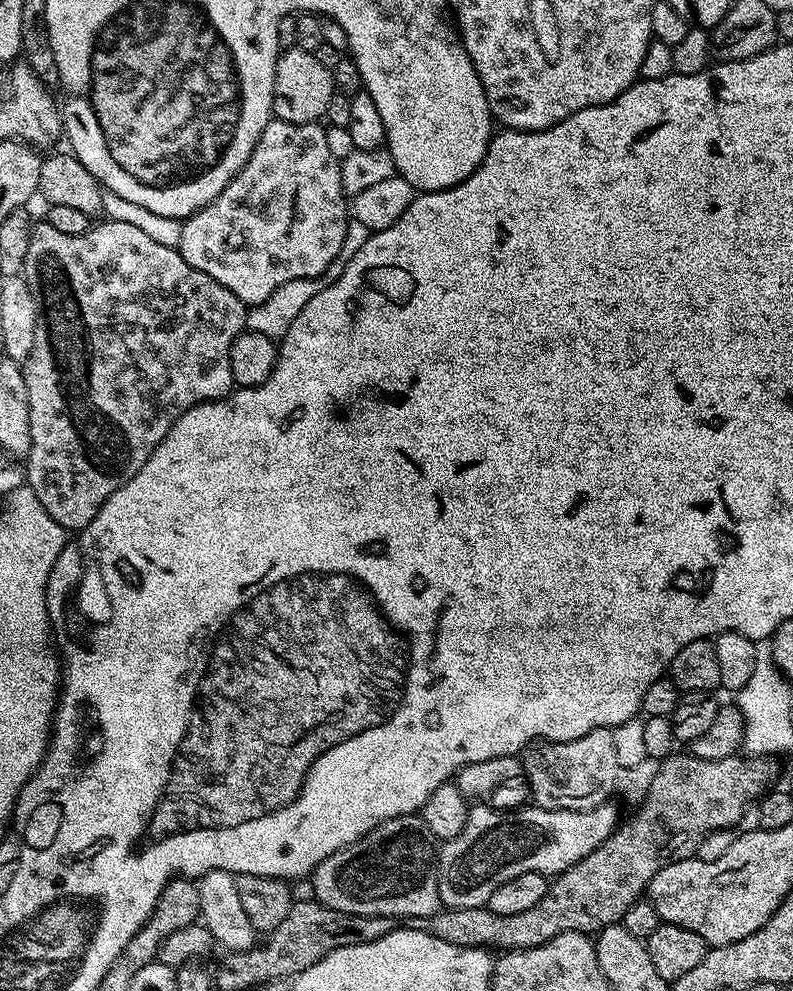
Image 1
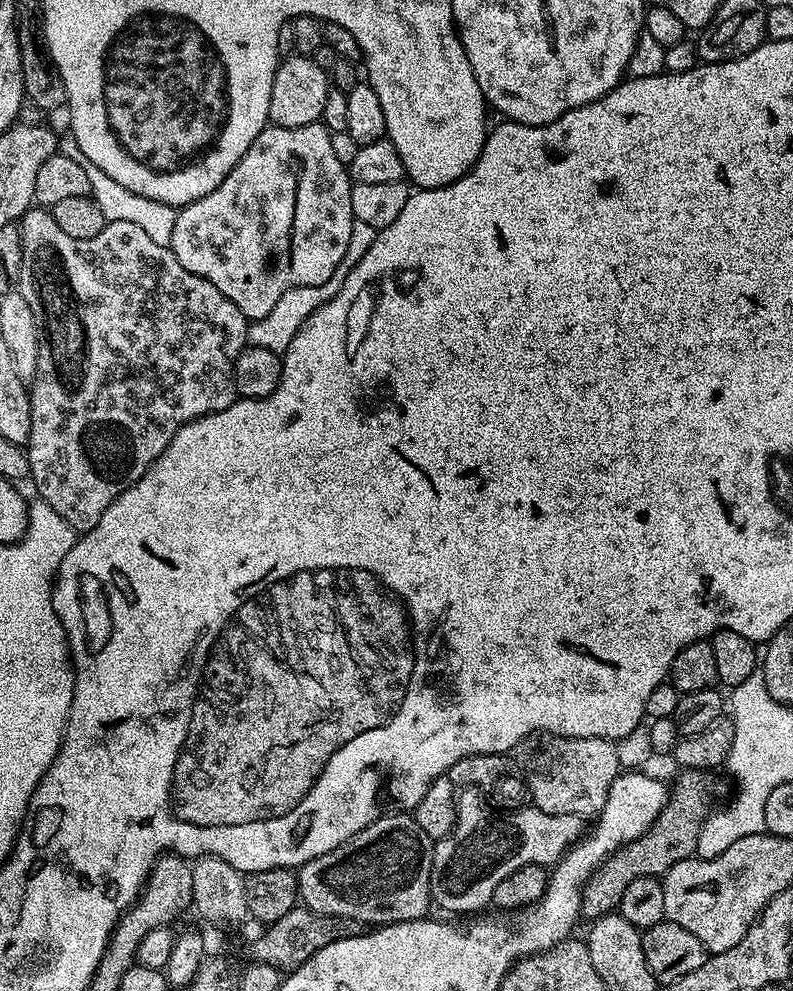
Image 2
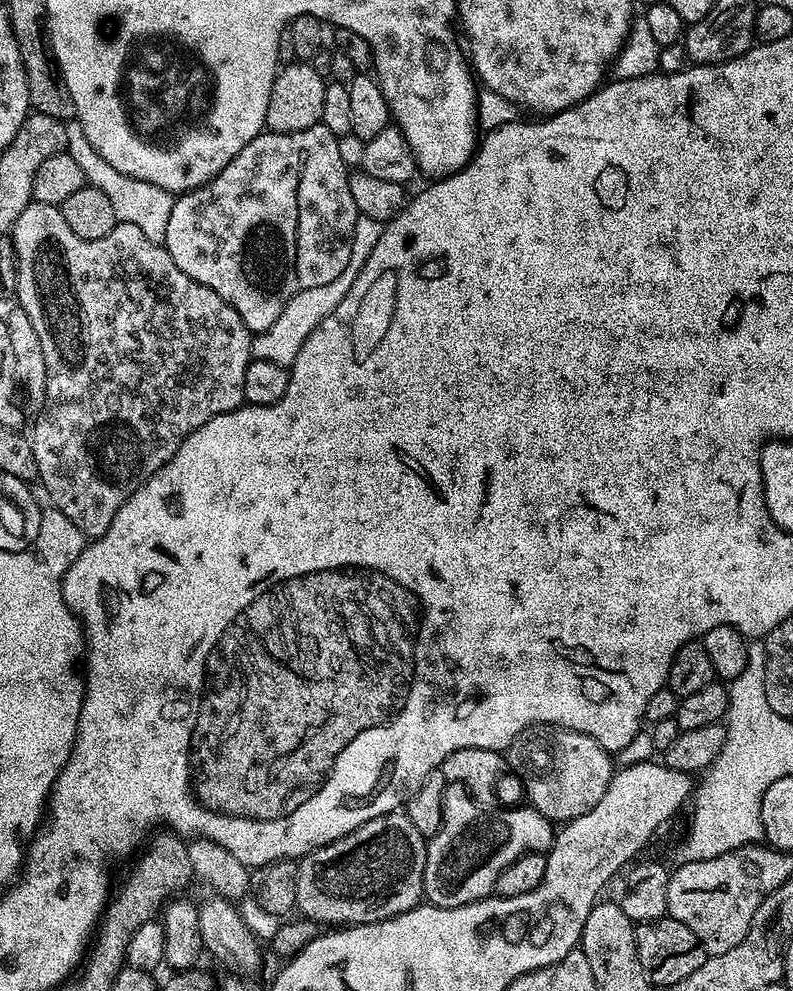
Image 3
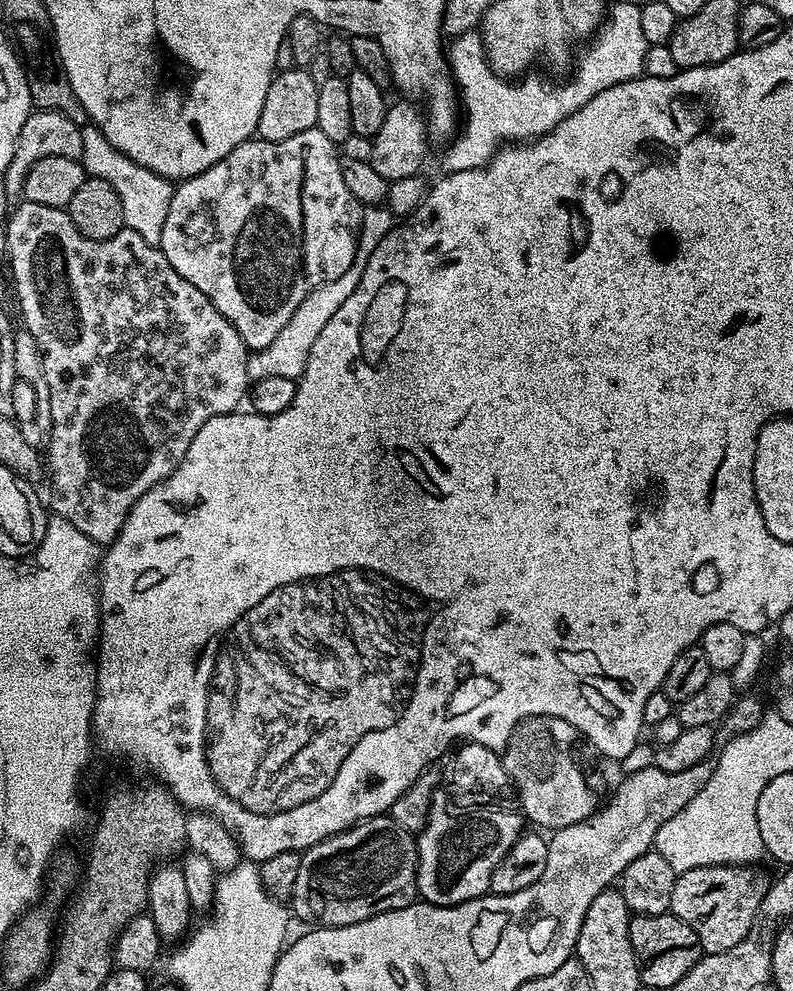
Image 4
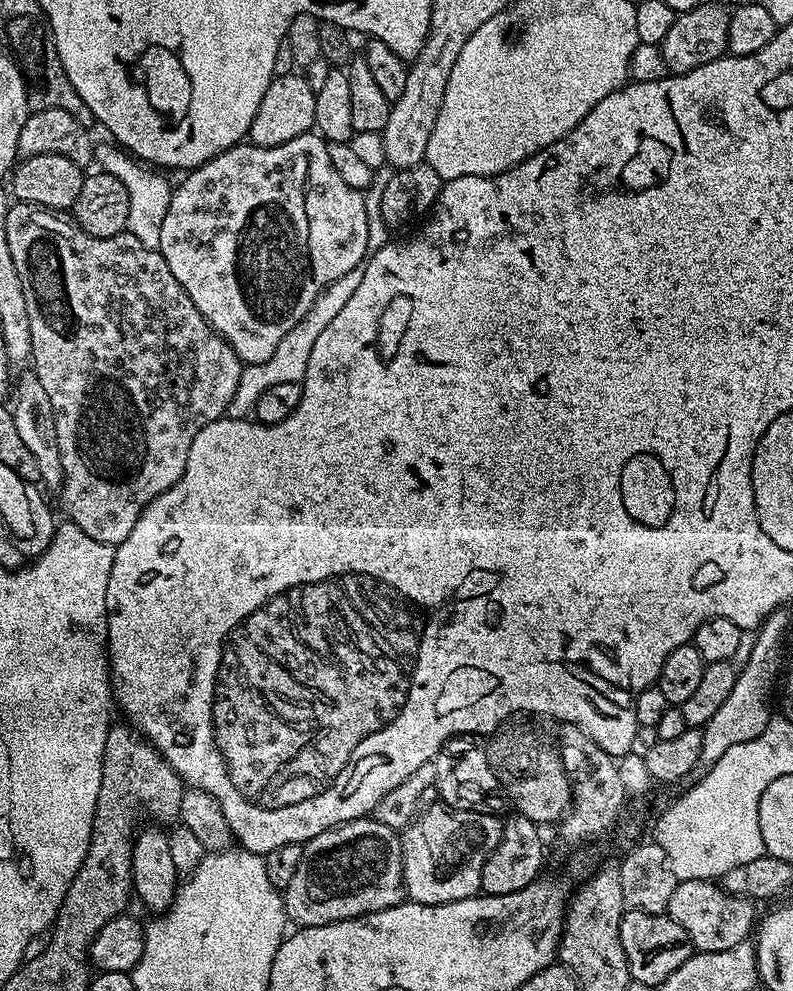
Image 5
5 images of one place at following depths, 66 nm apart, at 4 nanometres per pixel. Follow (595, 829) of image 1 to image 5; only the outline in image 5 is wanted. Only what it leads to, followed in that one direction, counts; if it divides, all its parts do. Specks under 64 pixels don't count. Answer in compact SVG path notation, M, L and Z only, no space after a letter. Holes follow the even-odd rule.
M435 802L423 809L403 829L400 845L404 859L404 890L413 904L445 904L465 900L480 892L480 875L486 858L500 845L504 820L488 812L450 808Z

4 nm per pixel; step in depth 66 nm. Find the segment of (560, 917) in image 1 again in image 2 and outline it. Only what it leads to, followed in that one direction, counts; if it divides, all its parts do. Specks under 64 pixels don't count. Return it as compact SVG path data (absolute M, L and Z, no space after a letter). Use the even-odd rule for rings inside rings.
M689 768L679 774L681 776L676 781L671 781L668 801L662 814L658 814L658 818L646 830L646 834L642 834L638 839L627 844L625 848L615 852L605 864L601 864L593 872L592 877L586 882L586 886L580 890L581 917L593 921L597 920L599 916L609 915L619 905L620 899L626 894L626 888L630 886L630 882L634 882L634 878L663 877L664 873L670 871L678 862L689 859L695 853L700 827L704 824L706 817L712 815L714 805L717 803L717 801L715 802L716 780L712 777L715 775L711 771L700 771L697 768Z

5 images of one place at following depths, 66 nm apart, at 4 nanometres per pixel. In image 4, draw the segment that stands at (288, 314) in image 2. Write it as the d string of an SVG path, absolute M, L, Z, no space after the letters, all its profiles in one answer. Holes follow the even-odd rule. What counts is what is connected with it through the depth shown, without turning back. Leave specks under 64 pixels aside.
M368 206L361 211L360 233L356 239L354 262L350 262L349 268L340 277L334 278L334 282L326 282L313 290L302 302L302 306L298 306L298 310L294 310L294 318L290 318L290 322L286 322L286 326L282 326L278 338L274 338L274 342L270 342L270 346L257 348L249 355L249 381L255 382L262 378L290 378L294 381L300 379L300 375L306 370L306 358L310 358L310 349L314 347L314 341L318 338L318 334L322 334L326 322L330 322L330 318L334 318L338 306L342 306L342 302L346 302L346 298L350 298L350 294L354 294L354 286L358 286L358 282L362 282L362 270L366 270L366 262L370 262L370 254L374 254L374 250L378 250L378 242L382 242L382 238L386 238L386 234L390 234L393 226L392 211L386 206Z

